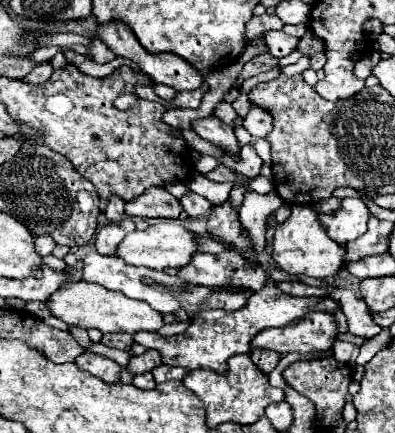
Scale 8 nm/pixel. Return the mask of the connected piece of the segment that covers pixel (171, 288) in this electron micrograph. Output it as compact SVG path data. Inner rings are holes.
M98 252L86 256L82 280L102 284L104 288L110 288L110 290L120 290L122 294L126 294L128 298L134 298L134 300L144 300L154 310L160 310L162 314L166 314L166 312L174 314L178 310L186 310L186 314L200 312L200 310L226 310L226 312L232 310L234 312L234 310L244 308L248 298L254 294L254 290L236 288L236 286L212 288L212 286L188 284L174 274L150 270L150 268L134 268L134 266L128 266L126 262L120 262L120 258L116 258L116 256L100 256Z

